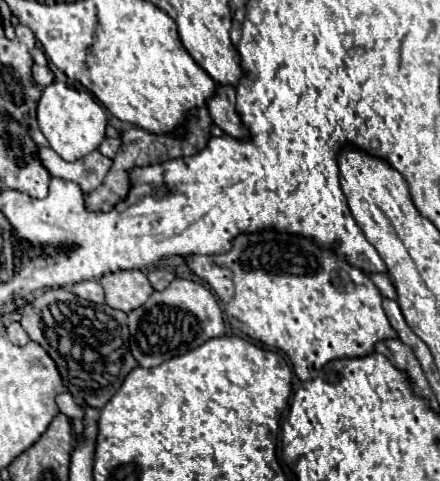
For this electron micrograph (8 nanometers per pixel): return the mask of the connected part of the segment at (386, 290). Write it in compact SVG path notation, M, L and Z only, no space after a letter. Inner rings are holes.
M372 273L370 279L374 281L374 285L380 289L380 293L388 299L396 299L396 289L392 285L392 281L388 279L388 275L382 275L382 273Z

